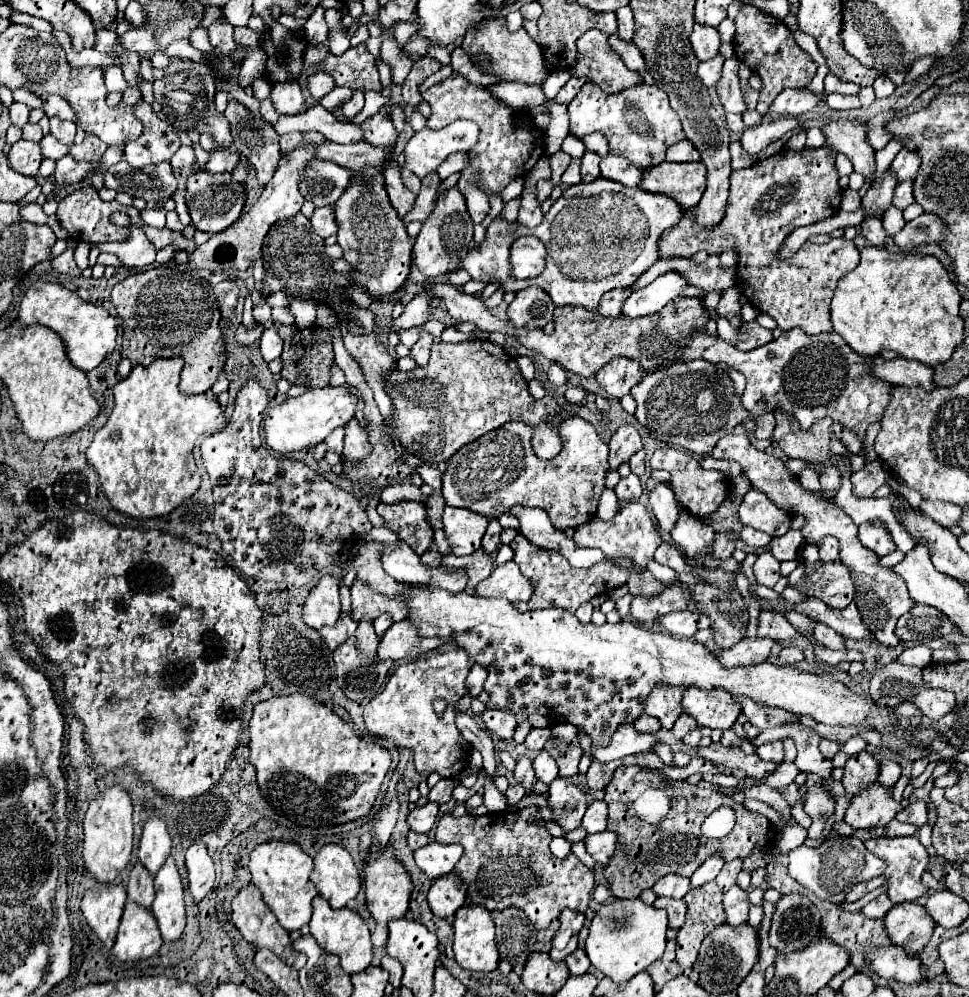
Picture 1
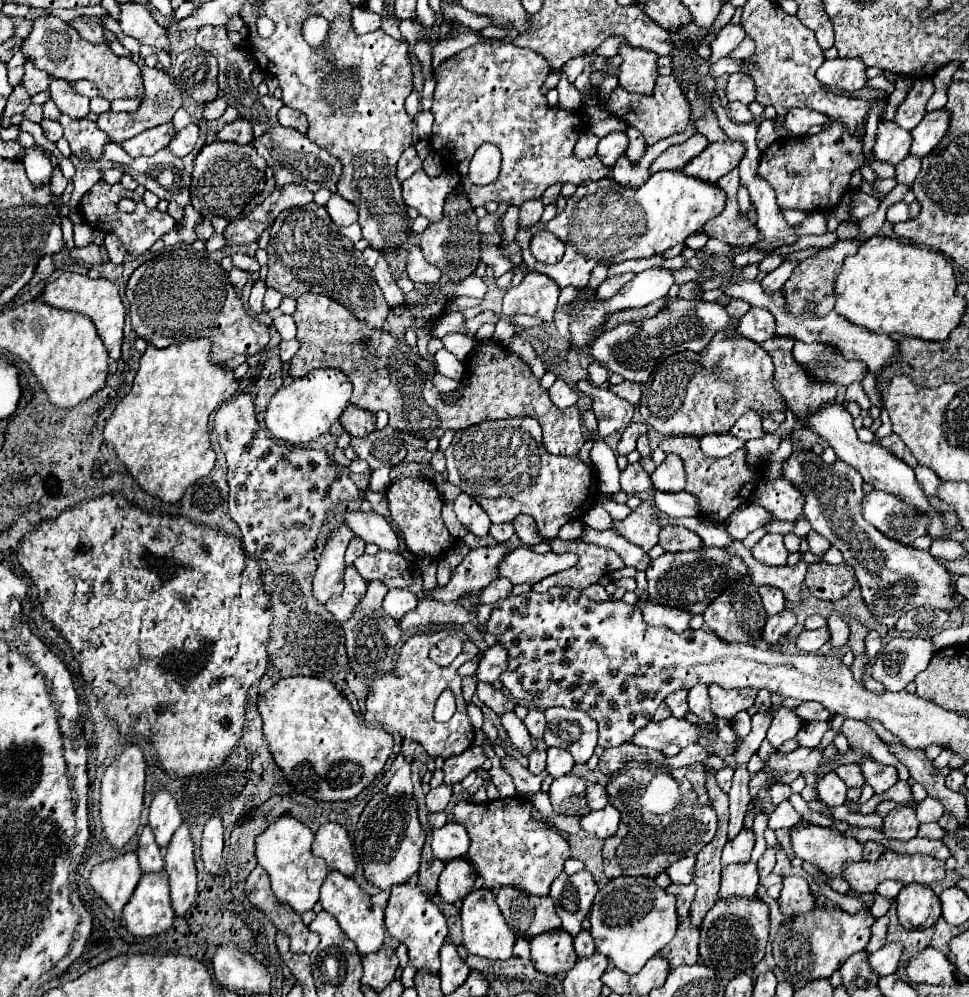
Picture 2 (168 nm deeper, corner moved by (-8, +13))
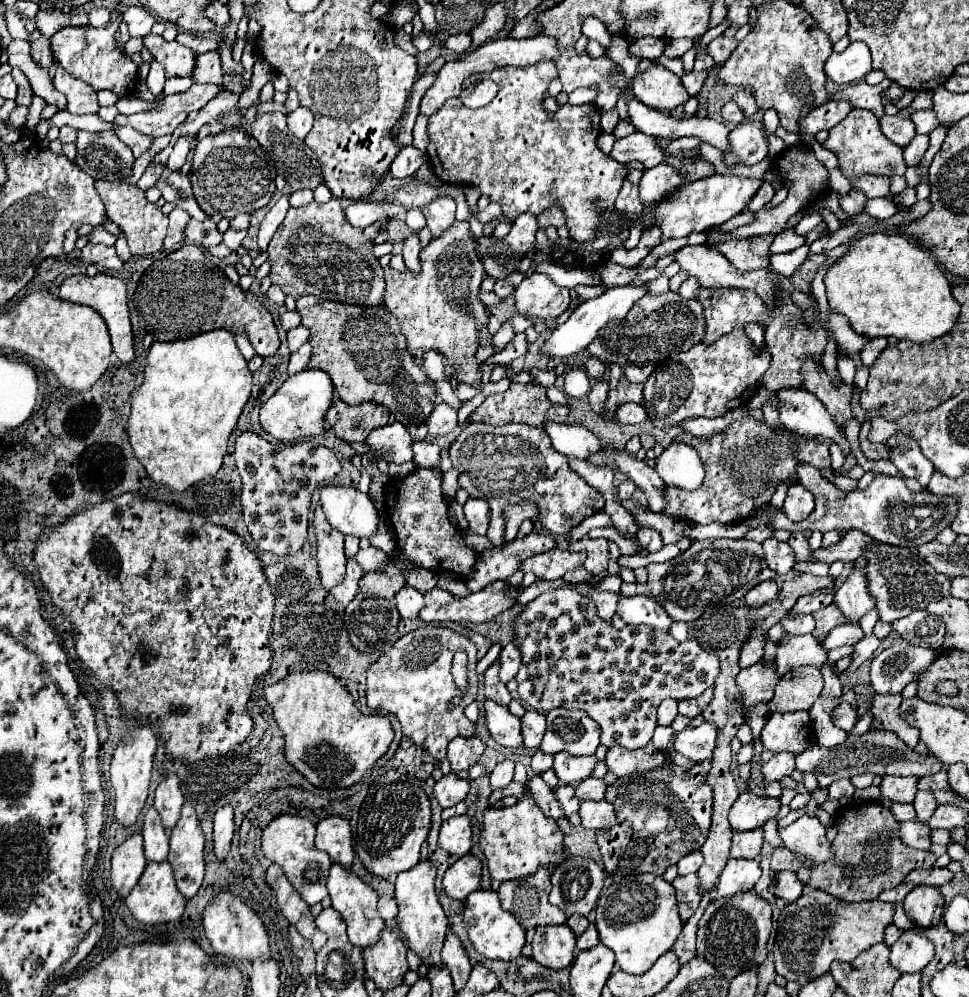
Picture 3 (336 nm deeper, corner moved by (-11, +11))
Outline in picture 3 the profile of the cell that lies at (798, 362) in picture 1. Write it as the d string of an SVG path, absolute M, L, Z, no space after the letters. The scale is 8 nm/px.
M669 291L663 295L645 295L623 319L623 323L613 323L599 333L599 339L587 349L593 357L603 363L617 363L623 367L625 377L631 383L645 383L651 375L653 363L661 363L671 353L689 351L693 345L703 341L705 335L705 315L703 305L697 299L681 299L677 293Z

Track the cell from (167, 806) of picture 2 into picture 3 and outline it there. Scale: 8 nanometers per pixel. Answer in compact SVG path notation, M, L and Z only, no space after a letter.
M169 775L165 777L157 791L155 791L155 799L153 799L153 807L159 811L161 815L161 823L167 831L171 831L175 827L175 823L181 817L181 807L183 807L185 799L183 793L179 789L179 779L177 775Z

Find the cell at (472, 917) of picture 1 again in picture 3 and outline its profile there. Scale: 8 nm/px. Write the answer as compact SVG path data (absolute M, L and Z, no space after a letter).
M477 889L465 899L465 911L463 911L463 923L469 933L469 941L473 943L475 951L489 959L501 959L511 961L521 955L521 947L525 945L525 931L519 927L517 919L501 909L499 897L491 889Z

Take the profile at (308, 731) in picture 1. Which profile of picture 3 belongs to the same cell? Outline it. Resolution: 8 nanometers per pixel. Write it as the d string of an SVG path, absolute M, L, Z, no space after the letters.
M301 671L291 673L287 679L265 687L267 705L273 709L273 717L283 731L285 739L285 757L293 767L299 767L299 773L319 789L347 789L363 779L363 775L387 753L393 741L393 729L387 717L367 717L357 711L349 691L325 671Z

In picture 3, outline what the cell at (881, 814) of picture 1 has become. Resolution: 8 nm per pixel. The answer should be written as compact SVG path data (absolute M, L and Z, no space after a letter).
M893 803L889 809L891 809L893 817L895 817L899 823L901 823L901 821L913 821L913 819L915 819L913 803Z

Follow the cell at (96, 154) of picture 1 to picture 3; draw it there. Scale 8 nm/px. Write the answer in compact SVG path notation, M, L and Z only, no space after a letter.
M193 85L191 89L175 95L163 95L157 107L129 115L129 117L115 117L113 125L129 125L145 135L171 135L175 127L185 121L191 111L201 109L211 97L215 97L223 87L209 87L209 85Z

